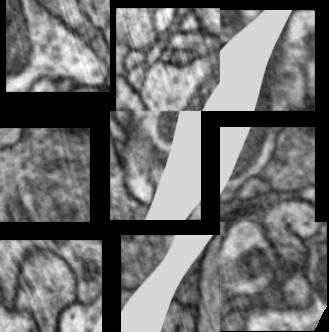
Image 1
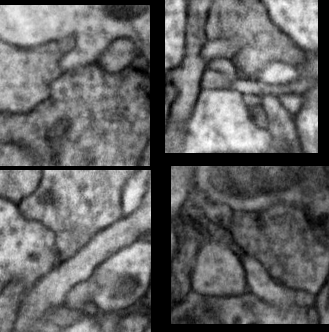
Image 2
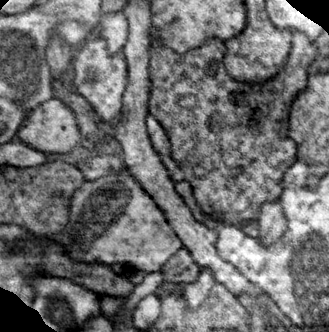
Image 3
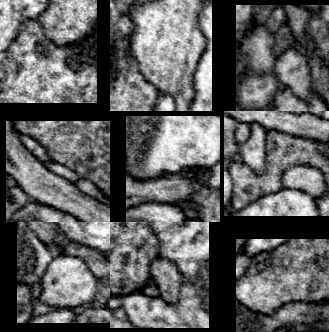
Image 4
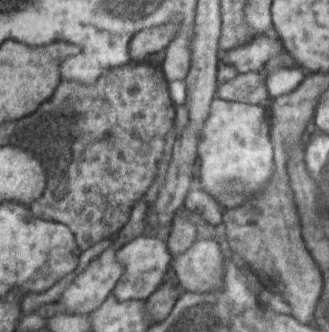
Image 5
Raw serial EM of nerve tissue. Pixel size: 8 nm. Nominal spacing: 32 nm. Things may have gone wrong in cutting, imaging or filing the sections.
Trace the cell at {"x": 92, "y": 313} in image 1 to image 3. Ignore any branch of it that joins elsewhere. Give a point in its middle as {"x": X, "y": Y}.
{"x": 204, "y": 0}

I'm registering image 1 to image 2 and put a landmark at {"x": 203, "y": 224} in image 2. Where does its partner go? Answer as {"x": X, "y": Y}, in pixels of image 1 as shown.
{"x": 247, "y": 206}

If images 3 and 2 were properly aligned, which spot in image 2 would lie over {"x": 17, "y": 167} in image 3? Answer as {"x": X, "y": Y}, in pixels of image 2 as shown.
{"x": 267, "y": 269}

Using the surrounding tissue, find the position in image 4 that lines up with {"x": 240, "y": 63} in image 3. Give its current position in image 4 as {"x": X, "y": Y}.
{"x": 62, "y": 32}

